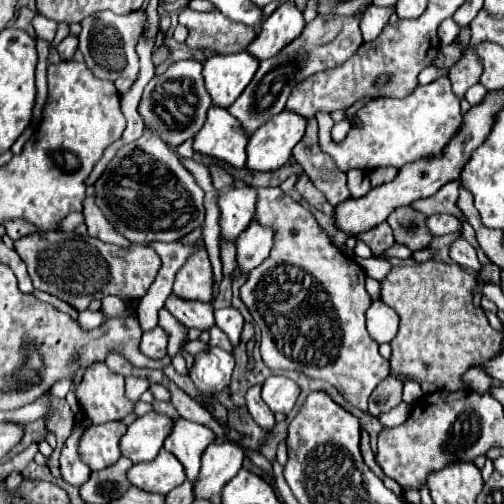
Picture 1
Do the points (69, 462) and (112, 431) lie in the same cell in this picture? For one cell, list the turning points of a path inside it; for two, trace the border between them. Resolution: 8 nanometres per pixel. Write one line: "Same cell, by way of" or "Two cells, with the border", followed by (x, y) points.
Two cells, with the border (84, 431), (82, 433), (82, 436), (79, 438), (77, 452), (79, 458), (81, 459), (81, 462), (83, 462), (83, 464), (86, 464), (92, 471)

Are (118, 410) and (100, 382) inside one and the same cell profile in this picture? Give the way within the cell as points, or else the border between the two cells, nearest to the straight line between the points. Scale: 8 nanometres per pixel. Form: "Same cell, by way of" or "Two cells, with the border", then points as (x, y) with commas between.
Same cell, by way of (120, 408), (113, 392)

